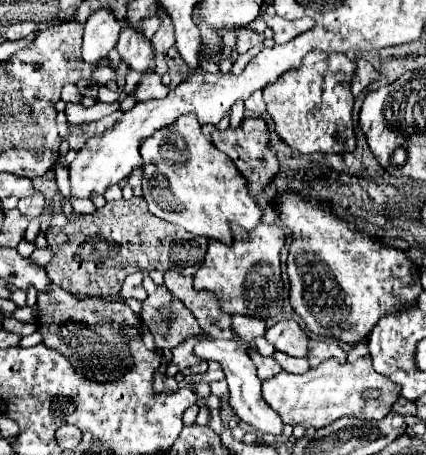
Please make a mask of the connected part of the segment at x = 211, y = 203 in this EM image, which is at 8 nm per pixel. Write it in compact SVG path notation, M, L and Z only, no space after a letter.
M182 115L176 119L174 125L164 127L156 131L152 137L144 139L140 145L140 155L144 159L144 179L142 179L142 191L144 199L148 201L148 211L156 215L158 219L170 221L188 233L202 235L208 239L222 241L226 245L232 245L232 229L230 225L236 223L244 227L246 231L254 229L262 221L262 209L254 203L246 189L246 179L242 173L238 173L238 167L230 157L226 157L222 151L218 151L200 131L200 123L194 115Z

